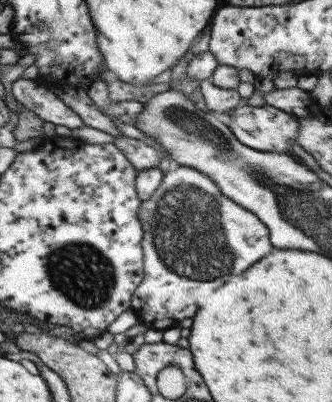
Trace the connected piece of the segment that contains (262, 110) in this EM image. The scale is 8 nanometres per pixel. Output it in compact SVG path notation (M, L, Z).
M243 104L234 110L230 110L227 114L228 123L226 125L244 145L258 151L284 153L297 158L297 156L293 154L292 149L290 149L290 145L296 145L298 131L300 131L300 126L298 126L298 122L296 122L295 115L286 113L286 111L279 110L268 104L261 107Z

